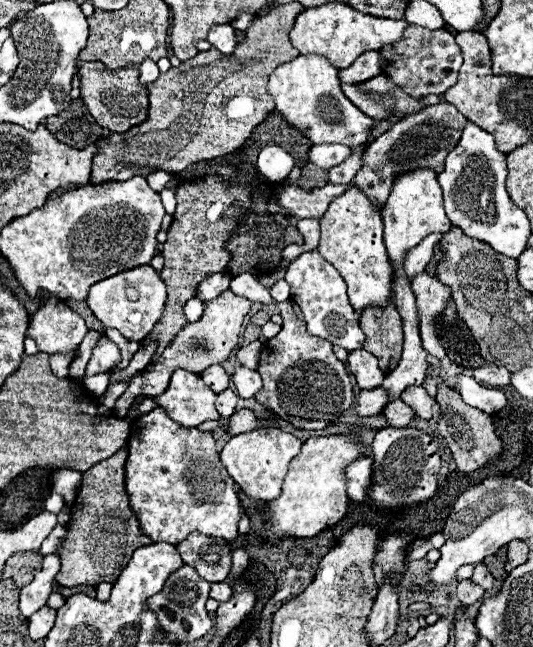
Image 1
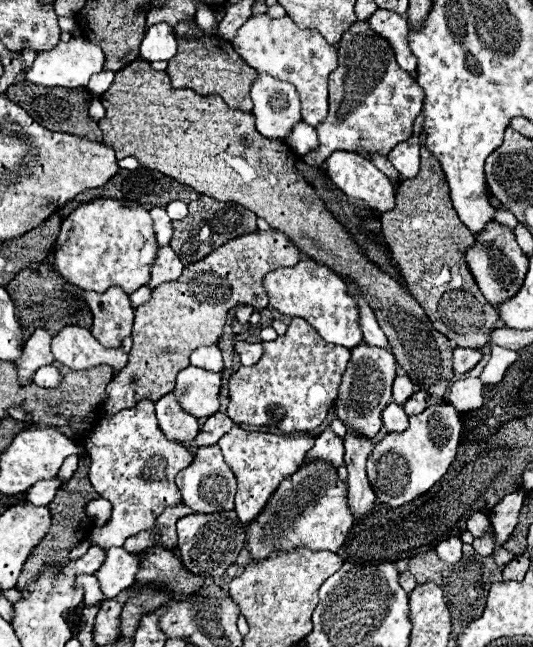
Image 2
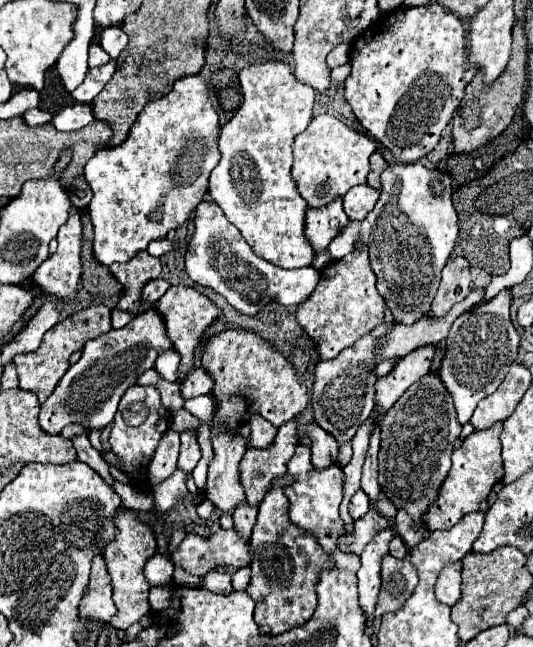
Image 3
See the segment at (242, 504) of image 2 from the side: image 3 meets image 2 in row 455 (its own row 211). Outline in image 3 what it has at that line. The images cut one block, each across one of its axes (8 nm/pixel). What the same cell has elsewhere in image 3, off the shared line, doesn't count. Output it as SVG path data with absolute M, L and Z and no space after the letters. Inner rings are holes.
M274 60L244 66L240 86L242 104L220 132L222 158L210 174L212 200L222 206L228 222L242 232L256 256L286 270L312 266L316 252L304 234L308 204L298 194L290 170L292 144L312 120L316 92L298 82L288 64Z

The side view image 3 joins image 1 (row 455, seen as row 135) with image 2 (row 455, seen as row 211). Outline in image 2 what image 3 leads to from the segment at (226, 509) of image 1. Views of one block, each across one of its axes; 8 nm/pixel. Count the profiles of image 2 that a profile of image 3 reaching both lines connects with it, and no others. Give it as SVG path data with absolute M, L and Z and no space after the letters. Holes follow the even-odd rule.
M142 400L132 410L102 418L86 440L86 452L90 456L88 474L94 490L114 506L110 520L104 526L94 528L90 534L90 540L98 548L106 550L124 546L126 538L154 530L158 516L168 506L182 504L174 476L188 468L194 462L194 456L182 442L168 440L158 428L154 402Z

